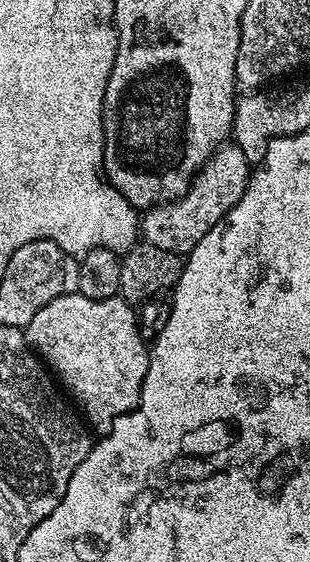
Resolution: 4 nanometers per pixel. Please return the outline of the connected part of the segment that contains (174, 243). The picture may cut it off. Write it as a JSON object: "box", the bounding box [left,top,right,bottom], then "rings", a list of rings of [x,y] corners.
{"box":[140,144,250,256],"rings":[[[225,144],[212,155],[212,159],[192,180],[192,187],[177,202],[166,202],[162,206],[154,206],[143,211],[140,219],[140,232],[143,241],[154,244],[158,248],[166,248],[166,252],[174,252],[187,256],[214,228],[222,222],[242,200],[242,192],[248,187],[250,164],[246,156],[234,144]]]}

